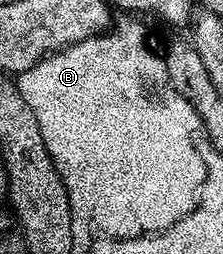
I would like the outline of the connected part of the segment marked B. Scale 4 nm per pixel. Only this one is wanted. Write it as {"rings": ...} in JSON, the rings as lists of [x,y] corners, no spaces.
{"rings":[[[130,20],[134,21],[122,21],[118,26],[115,24],[109,31],[99,32],[59,53],[43,58],[35,66],[29,67],[16,77],[20,95],[24,95],[28,107],[32,107],[32,115],[36,115],[36,123],[40,123],[40,131],[44,135],[44,147],[48,147],[48,155],[52,155],[52,163],[56,163],[56,171],[60,171],[60,179],[70,199],[72,225],[78,225],[78,201],[82,201],[82,213],[86,213],[86,221],[98,221],[102,229],[123,234],[126,238],[161,233],[162,230],[172,228],[177,221],[187,217],[203,200],[207,176],[206,157],[194,142],[194,132],[199,132],[200,129],[198,112],[194,110],[188,99],[182,97],[168,84],[165,60],[159,54],[157,57],[150,50],[150,45],[146,42],[146,29],[138,22],[141,20]]]}

